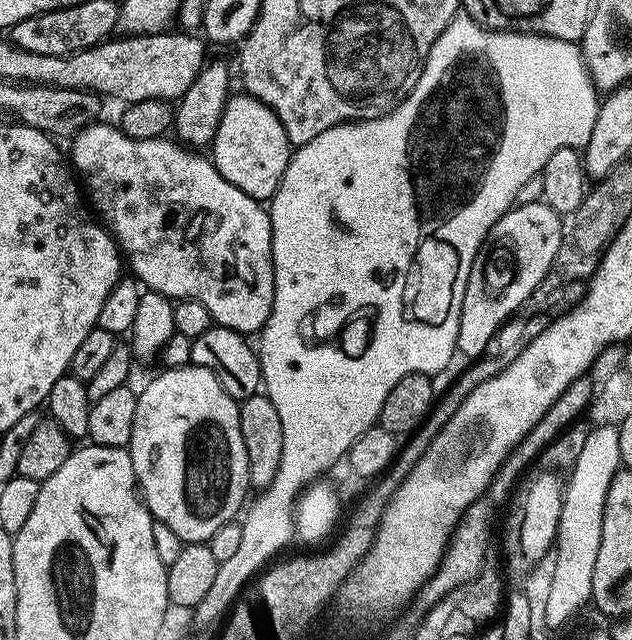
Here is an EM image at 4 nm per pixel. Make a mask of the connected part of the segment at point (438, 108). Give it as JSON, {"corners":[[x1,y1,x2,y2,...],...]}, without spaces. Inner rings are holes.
{"corners":[[457,16,442,32,442,36,434,40,434,48,430,48,430,56,426,56,418,84,414,84,406,100,398,103,390,113,381,118,368,118,365,122,344,122,340,126,326,128,326,132,314,136,314,140,305,146,293,149,292,158,282,176,282,184,270,200,274,304,266,324,258,331,262,390,282,420,282,464,274,480,270,480,268,487,255,495,252,507,251,502,247,507,248,522,240,522,240,547,234,556,230,556,230,560,221,562,218,576,214,576,214,585,207,590,202,604,195,606,194,615,198,621,204,622,209,618,219,623,258,572,263,571,277,557,275,554,288,541,293,541,296,532,296,503,300,495,321,476,327,475,324,473,339,458,341,461,347,455,350,444,354,444,354,440,358,440,366,428,379,423,382,404,386,404,390,388,394,388,402,376,436,376,439,370,447,368,452,354,457,353,458,320,462,316,462,296,466,296,472,261,476,254,481,253,490,228,507,210,512,209,518,188,522,188,526,180,537,177,546,160,550,160,558,148,583,148,588,143,590,132,594,132,594,120,600,111,600,104,596,85,588,74,577,43,547,38,541,34,523,34,521,30,488,30,472,18]]}

